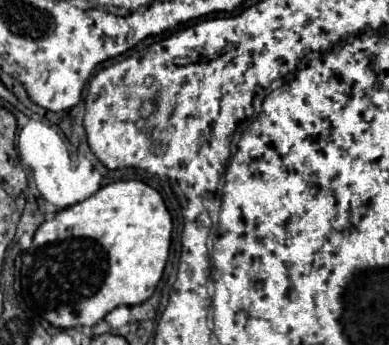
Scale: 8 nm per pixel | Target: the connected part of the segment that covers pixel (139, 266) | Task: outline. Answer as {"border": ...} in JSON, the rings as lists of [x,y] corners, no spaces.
{"border":[[[115,181],[115,183],[109,183],[105,187],[101,187],[95,195],[91,195],[89,199],[81,201],[81,203],[75,203],[63,211],[59,211],[55,215],[55,219],[51,221],[45,221],[39,225],[39,229],[35,231],[35,237],[33,237],[33,243],[31,247],[23,253],[23,267],[21,267],[21,293],[23,293],[23,301],[27,303],[29,309],[33,309],[39,317],[43,317],[45,321],[49,321],[53,327],[59,327],[59,329],[73,329],[73,327],[79,327],[79,325],[87,325],[87,327],[93,327],[95,323],[99,323],[111,309],[119,307],[119,305],[127,305],[127,307],[133,307],[133,305],[139,305],[143,301],[147,301],[161,275],[163,275],[163,267],[167,263],[167,255],[169,255],[169,245],[171,245],[171,229],[173,229],[173,223],[171,223],[171,215],[161,199],[161,195],[149,187],[147,183],[143,181]]]}

